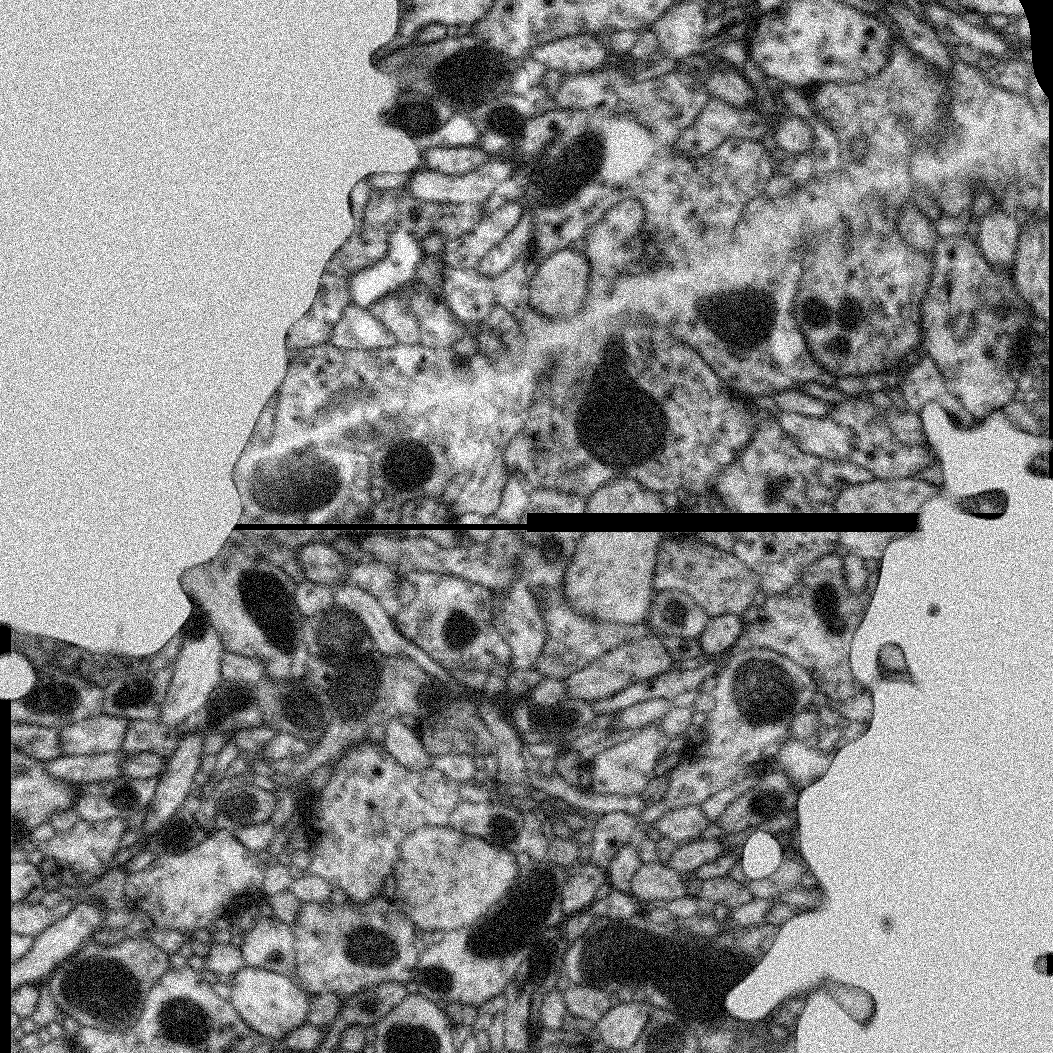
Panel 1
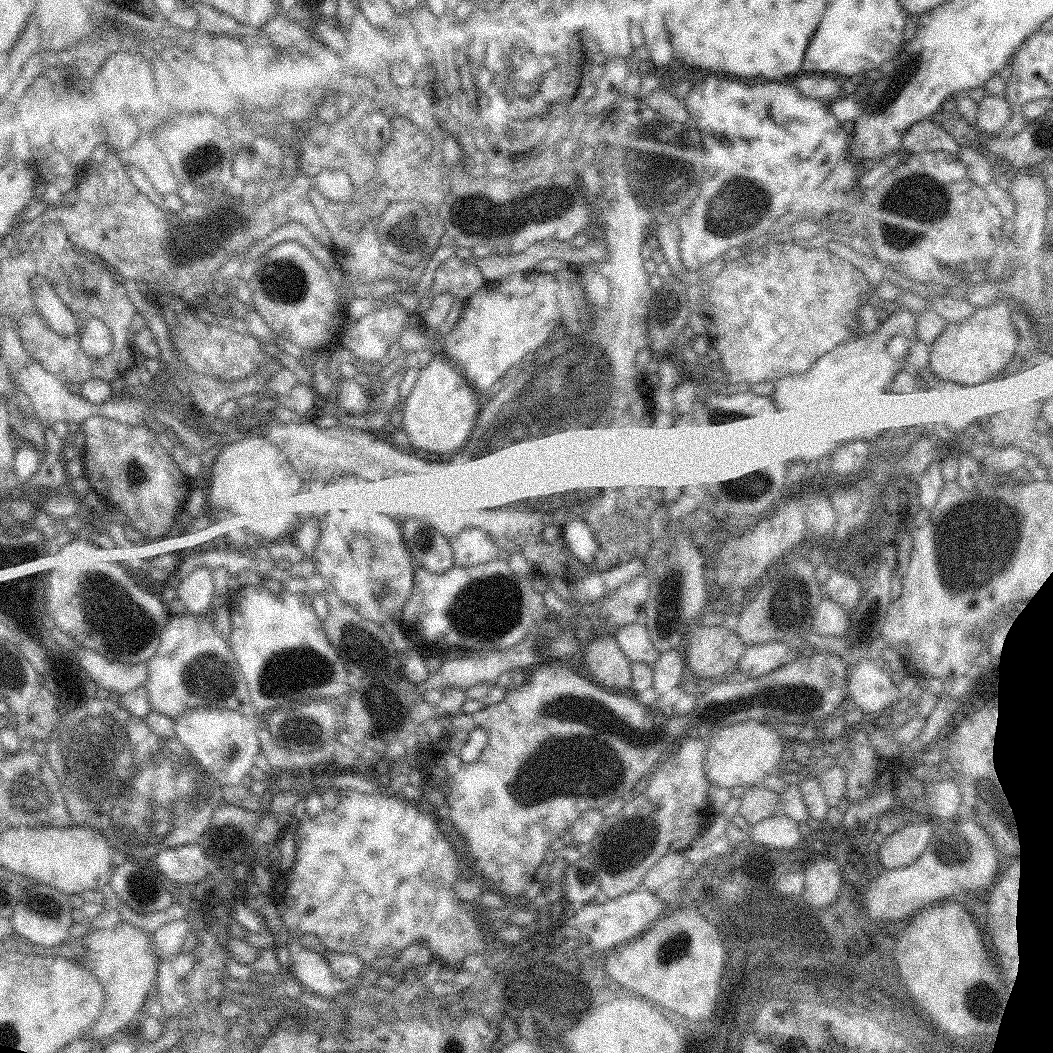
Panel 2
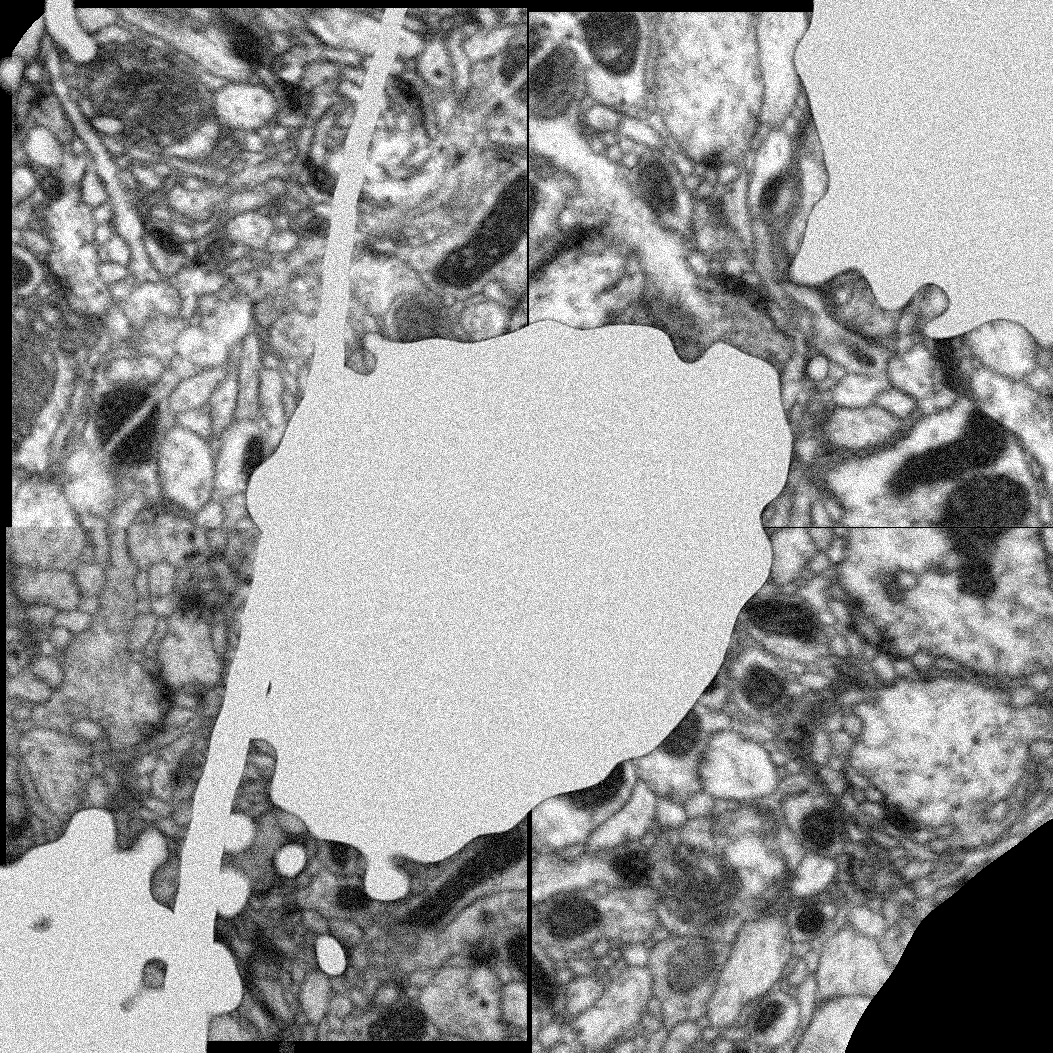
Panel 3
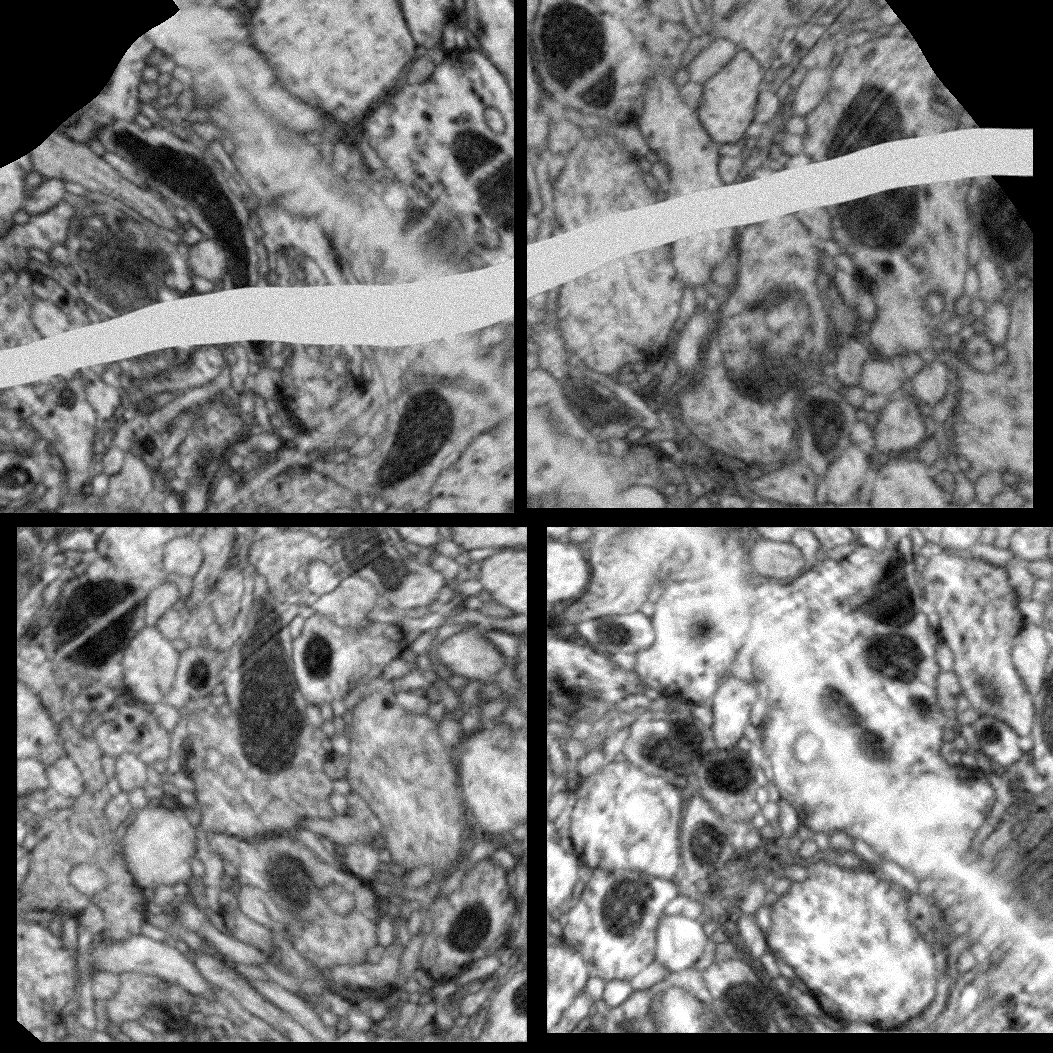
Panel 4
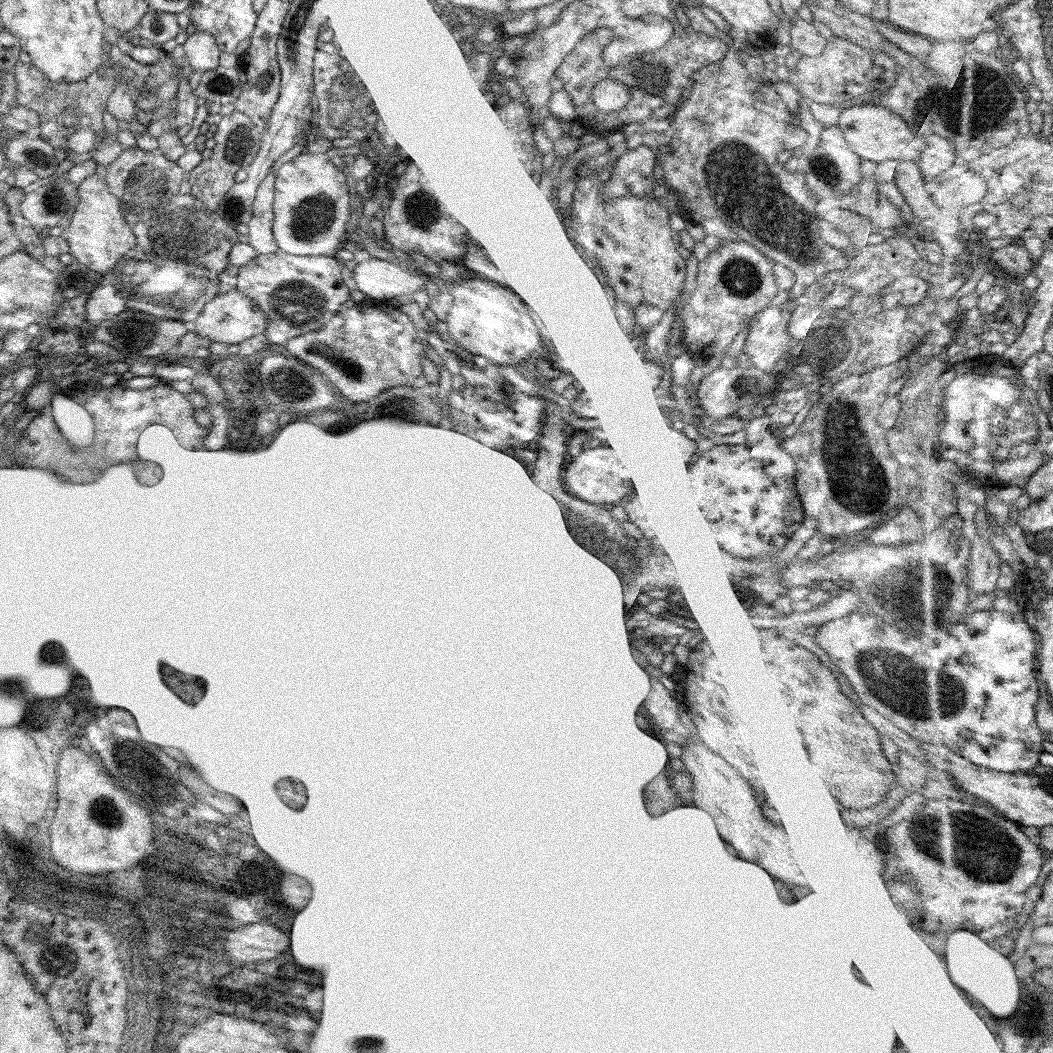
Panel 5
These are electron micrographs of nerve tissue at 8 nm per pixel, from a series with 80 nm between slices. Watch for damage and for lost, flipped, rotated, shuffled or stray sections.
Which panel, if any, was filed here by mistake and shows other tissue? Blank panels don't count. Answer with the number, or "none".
1

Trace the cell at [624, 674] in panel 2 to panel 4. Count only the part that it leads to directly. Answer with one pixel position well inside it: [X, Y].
[774, 558]

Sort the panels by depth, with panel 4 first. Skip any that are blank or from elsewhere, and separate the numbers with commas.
4, 5, 3, 2

